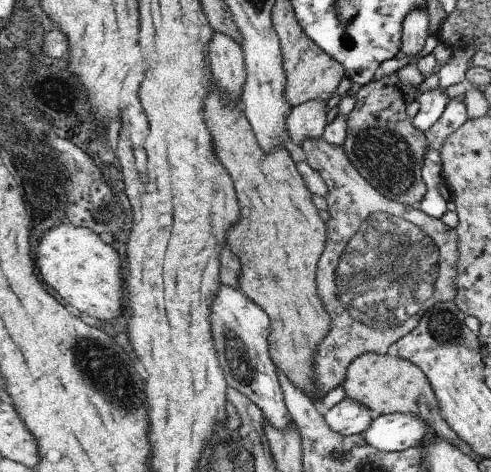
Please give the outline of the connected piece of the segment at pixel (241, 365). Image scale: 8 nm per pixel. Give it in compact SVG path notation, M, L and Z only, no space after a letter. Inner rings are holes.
M221 284L210 313L211 333L223 375L228 387L235 388L262 410L265 420L276 430L285 431L291 425L291 414L286 408L277 368L269 355L268 315L255 305L241 290Z

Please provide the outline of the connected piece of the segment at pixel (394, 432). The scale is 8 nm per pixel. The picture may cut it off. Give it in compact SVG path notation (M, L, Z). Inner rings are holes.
M390 413L376 416L363 432L365 443L382 452L403 451L421 446L431 424L412 413Z

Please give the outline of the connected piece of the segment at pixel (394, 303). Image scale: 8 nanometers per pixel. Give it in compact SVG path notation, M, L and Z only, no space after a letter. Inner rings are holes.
M306 137L301 144L305 161L322 178L328 187L325 196L330 220L327 224L326 248L317 262L317 291L331 318L330 332L318 345L313 358L317 382L315 398L342 385L347 368L361 354L386 354L388 348L419 322L421 316L434 304L452 301L456 296L455 278L459 252L457 232L440 219L428 216L418 206L410 206L380 194L350 162L343 145L333 145L323 137Z

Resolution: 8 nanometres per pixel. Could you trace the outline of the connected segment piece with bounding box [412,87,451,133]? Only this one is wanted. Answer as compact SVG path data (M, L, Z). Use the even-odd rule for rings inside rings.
M442 87L418 94L415 100L420 104L420 109L412 119L413 125L419 131L426 132L440 118L450 99Z

